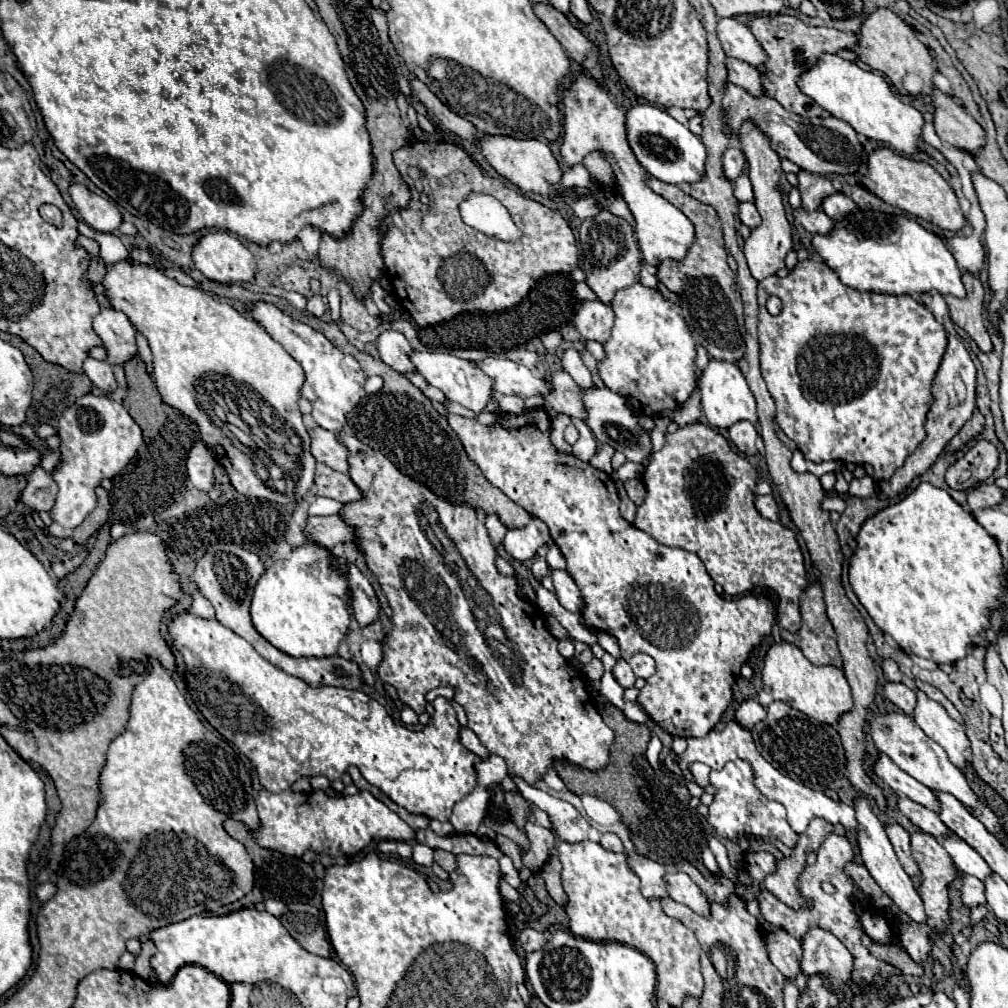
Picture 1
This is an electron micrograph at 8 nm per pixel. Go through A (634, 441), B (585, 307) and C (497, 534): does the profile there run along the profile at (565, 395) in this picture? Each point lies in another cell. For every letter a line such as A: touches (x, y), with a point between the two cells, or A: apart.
A: touches (583, 405)
B: apart
C: apart

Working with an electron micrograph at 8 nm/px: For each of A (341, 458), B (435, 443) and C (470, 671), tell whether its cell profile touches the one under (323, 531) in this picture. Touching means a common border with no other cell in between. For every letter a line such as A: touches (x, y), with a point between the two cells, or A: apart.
A: apart
B: apart
C: touches (351, 526)

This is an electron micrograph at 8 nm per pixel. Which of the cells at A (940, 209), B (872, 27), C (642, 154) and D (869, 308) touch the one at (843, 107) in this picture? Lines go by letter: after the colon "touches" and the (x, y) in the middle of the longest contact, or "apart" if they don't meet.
A: touches (897, 151)
B: touches (881, 73)
C: apart
D: apart

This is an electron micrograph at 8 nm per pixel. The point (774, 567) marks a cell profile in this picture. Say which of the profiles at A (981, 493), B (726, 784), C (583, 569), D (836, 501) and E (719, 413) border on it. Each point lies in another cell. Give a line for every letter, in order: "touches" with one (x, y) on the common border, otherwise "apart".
A: apart
B: apart
C: touches (676, 547)
D: apart
E: touches (715, 428)

